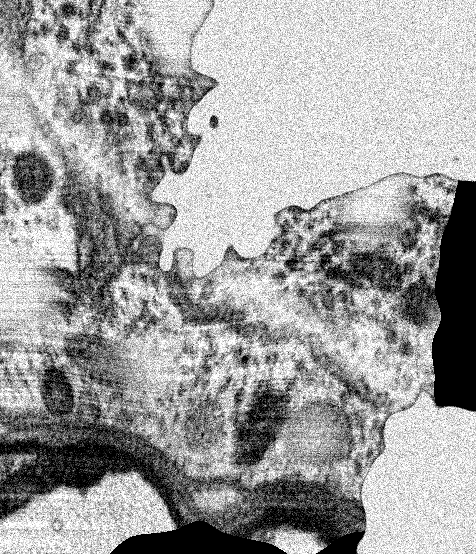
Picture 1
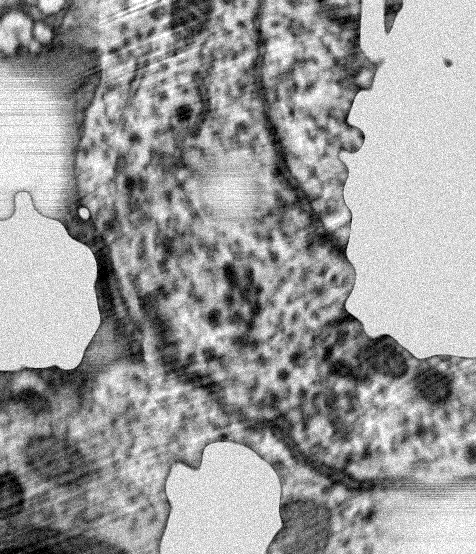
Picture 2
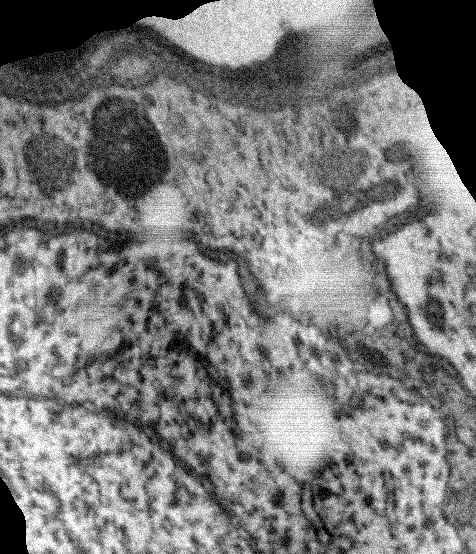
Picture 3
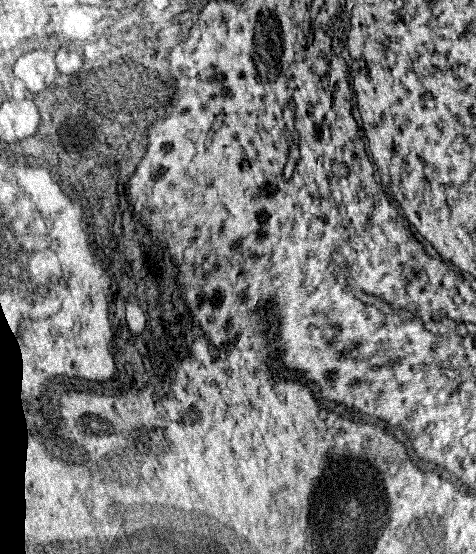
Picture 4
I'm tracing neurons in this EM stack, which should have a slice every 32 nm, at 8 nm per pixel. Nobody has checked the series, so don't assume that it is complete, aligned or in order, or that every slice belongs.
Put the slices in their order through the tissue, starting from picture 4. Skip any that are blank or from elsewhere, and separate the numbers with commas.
4, 3, 2, 1

